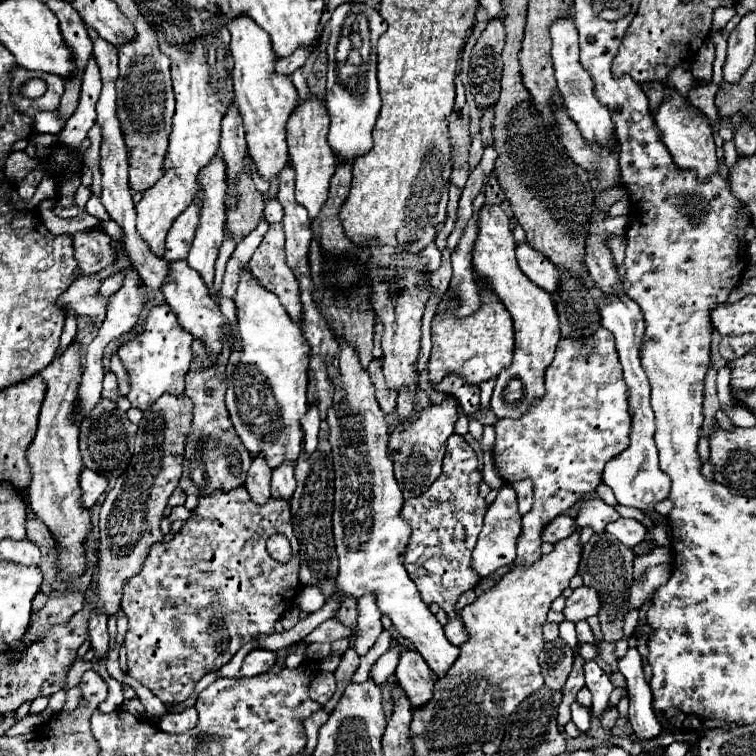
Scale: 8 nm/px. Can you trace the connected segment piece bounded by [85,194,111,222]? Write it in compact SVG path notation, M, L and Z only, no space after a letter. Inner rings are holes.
M91 194L91 198L89 198L89 202L87 202L85 208L87 208L89 214L93 214L93 216L95 216L97 220L101 220L101 222L103 222L103 220L111 220L109 214L107 214L107 210L103 208L103 204L101 204L101 200L99 200L97 194Z

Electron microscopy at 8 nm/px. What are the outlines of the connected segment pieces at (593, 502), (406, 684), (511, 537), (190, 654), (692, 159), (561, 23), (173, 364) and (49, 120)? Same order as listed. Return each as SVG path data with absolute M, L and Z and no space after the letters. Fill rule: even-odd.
M587 498L581 502L581 510L575 518L575 524L577 528L591 526L595 534L603 534L605 526L615 520L619 520L619 512L613 506L605 504L601 498Z
M391 638L391 646L399 652L395 676L411 704L419 706L421 702L429 702L429 694L433 694L433 672L429 670L427 662L417 650L409 650L399 644L397 638Z
M505 484L499 488L495 502L489 506L485 514L485 524L479 534L477 546L473 550L473 556L471 556L473 570L477 572L477 576L485 578L493 574L497 568L507 566L515 558L515 542L517 542L519 532L521 532L521 514L517 512L517 496L513 494L513 488Z
M245 486L231 492L215 490L209 496L201 496L197 508L191 510L191 516L183 522L173 540L153 544L141 570L123 584L121 608L129 618L125 636L127 674L147 686L163 704L185 702L199 678L227 664L251 638L273 634L273 624L293 604L293 598L299 592L299 546L291 528L289 502L285 498L269 498L263 506L233 502L235 506L223 512L223 498L251 496ZM275 534L283 534L291 542L291 560L285 564L273 560L265 548L265 542Z
M671 94L657 110L655 114L655 124L659 128L661 134L661 142L665 144L665 148L669 150L673 162L679 168L689 168L697 172L697 180L699 182L707 182L709 176L713 176L717 172L717 154L715 154L715 142L713 142L713 130L707 122L707 118L699 116L697 110L691 110L685 106L683 96L679 94Z
M571 16L557 18L551 24L551 38L553 38L553 66L555 66L555 78L557 88L563 96L563 104L569 112L569 116L577 122L581 134L587 138L587 142L595 142L605 146L605 138L609 138L615 130L613 120L609 116L609 110L599 102L599 98L593 94L593 82L587 74L587 70L579 64L579 42L577 42L577 28L573 24Z
M151 304L147 318L135 338L119 346L117 356L129 376L129 402L133 408L147 410L161 394L173 394L177 398L185 396L185 374L191 364L191 340L193 336L179 326L173 310L165 304Z
M41 112L35 116L35 130L47 134L59 134L63 130L63 122L57 118L57 112Z

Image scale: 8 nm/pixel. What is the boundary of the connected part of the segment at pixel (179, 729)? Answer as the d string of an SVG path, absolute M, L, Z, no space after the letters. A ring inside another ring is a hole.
M185 708L183 712L167 712L159 718L159 728L169 734L183 734L197 724L197 710Z

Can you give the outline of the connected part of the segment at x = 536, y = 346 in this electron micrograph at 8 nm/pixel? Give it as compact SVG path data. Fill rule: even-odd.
M483 204L479 210L477 218L477 240L473 242L473 252L471 252L471 262L473 270L477 274L477 280L487 286L499 302L507 308L507 312L513 318L515 326L515 354L513 362L507 370L503 370L497 376L493 398L491 398L491 410L495 412L497 418L509 416L509 418L519 418L525 414L527 406L543 394L543 374L547 366L551 364L555 356L555 348L561 340L561 330L559 330L559 316L555 310L555 302L551 300L551 294L545 292L543 288L535 286L519 268L517 258L515 258L515 238L511 230L511 220L509 216L501 210L499 204ZM511 378L519 378L523 382L523 398L517 402L507 402L505 398L505 388Z

